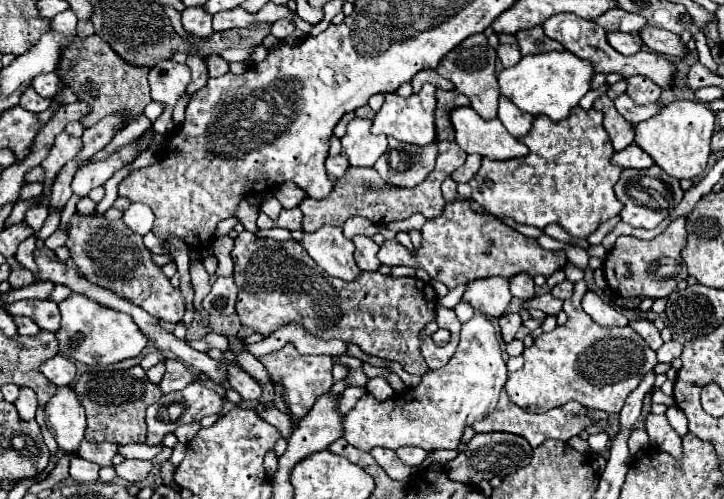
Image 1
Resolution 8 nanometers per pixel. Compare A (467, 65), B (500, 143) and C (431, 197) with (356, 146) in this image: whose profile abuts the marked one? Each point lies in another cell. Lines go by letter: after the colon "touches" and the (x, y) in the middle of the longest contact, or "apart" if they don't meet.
A: apart
B: apart
C: touches (361, 166)

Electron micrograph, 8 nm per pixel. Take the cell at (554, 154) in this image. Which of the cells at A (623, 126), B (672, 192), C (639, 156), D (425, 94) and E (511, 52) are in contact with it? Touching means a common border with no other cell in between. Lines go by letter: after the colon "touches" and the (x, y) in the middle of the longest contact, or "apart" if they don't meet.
A: touches (604, 127)
B: touches (615, 192)
C: touches (615, 164)
D: apart
E: apart

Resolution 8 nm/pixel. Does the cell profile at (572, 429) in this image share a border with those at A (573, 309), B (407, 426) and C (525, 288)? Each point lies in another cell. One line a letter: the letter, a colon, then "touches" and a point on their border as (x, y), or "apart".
A: touches (544, 411)
B: touches (489, 413)
C: apart

